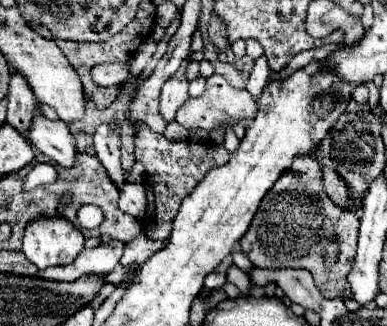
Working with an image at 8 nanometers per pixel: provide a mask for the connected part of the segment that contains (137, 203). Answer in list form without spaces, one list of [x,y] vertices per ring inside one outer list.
[[[123,183],[119,187],[119,209],[133,215],[133,217],[143,217],[147,209],[147,197],[145,197],[145,187],[141,183]]]

